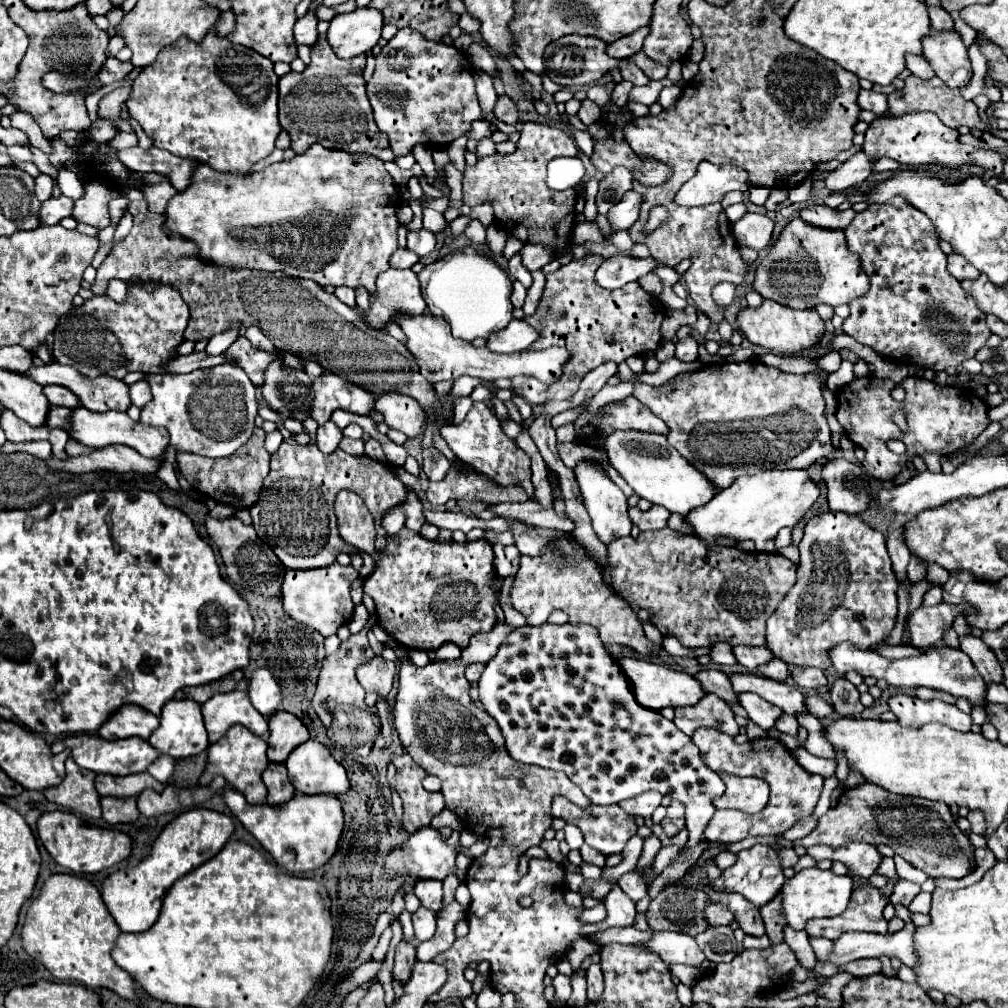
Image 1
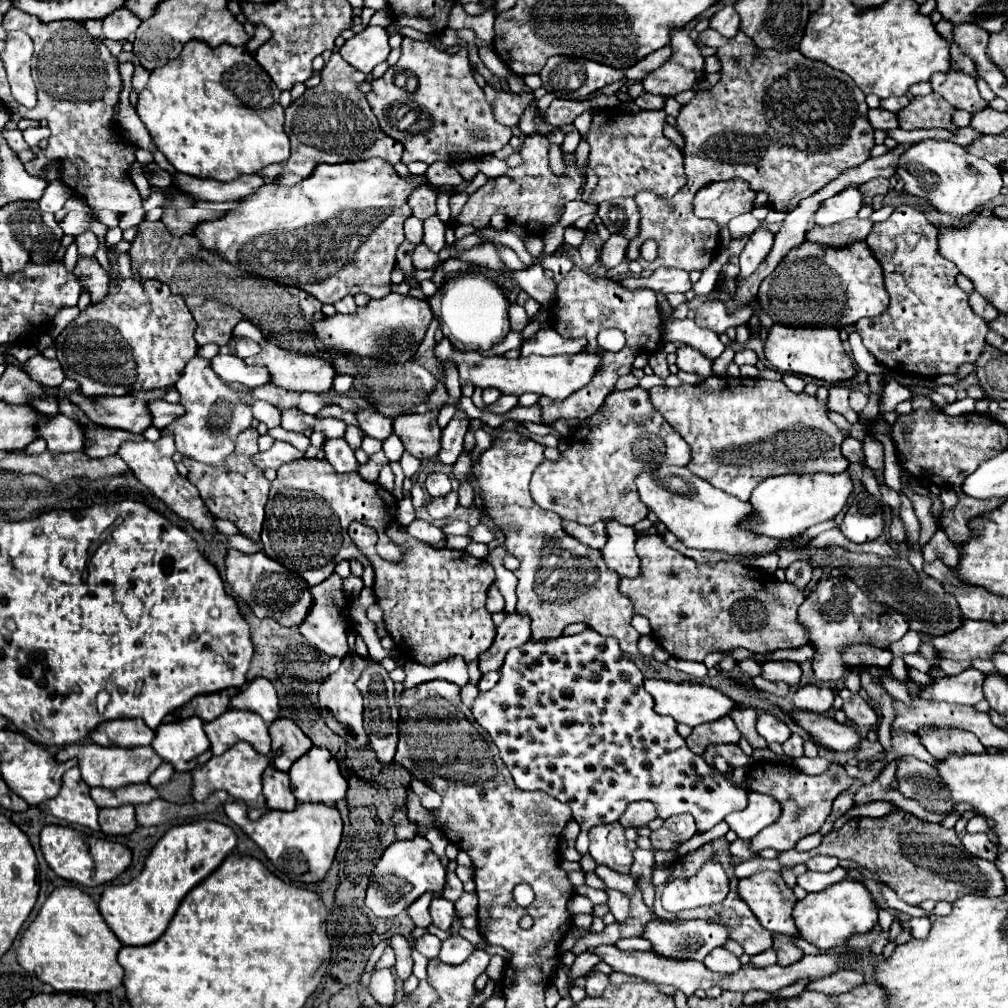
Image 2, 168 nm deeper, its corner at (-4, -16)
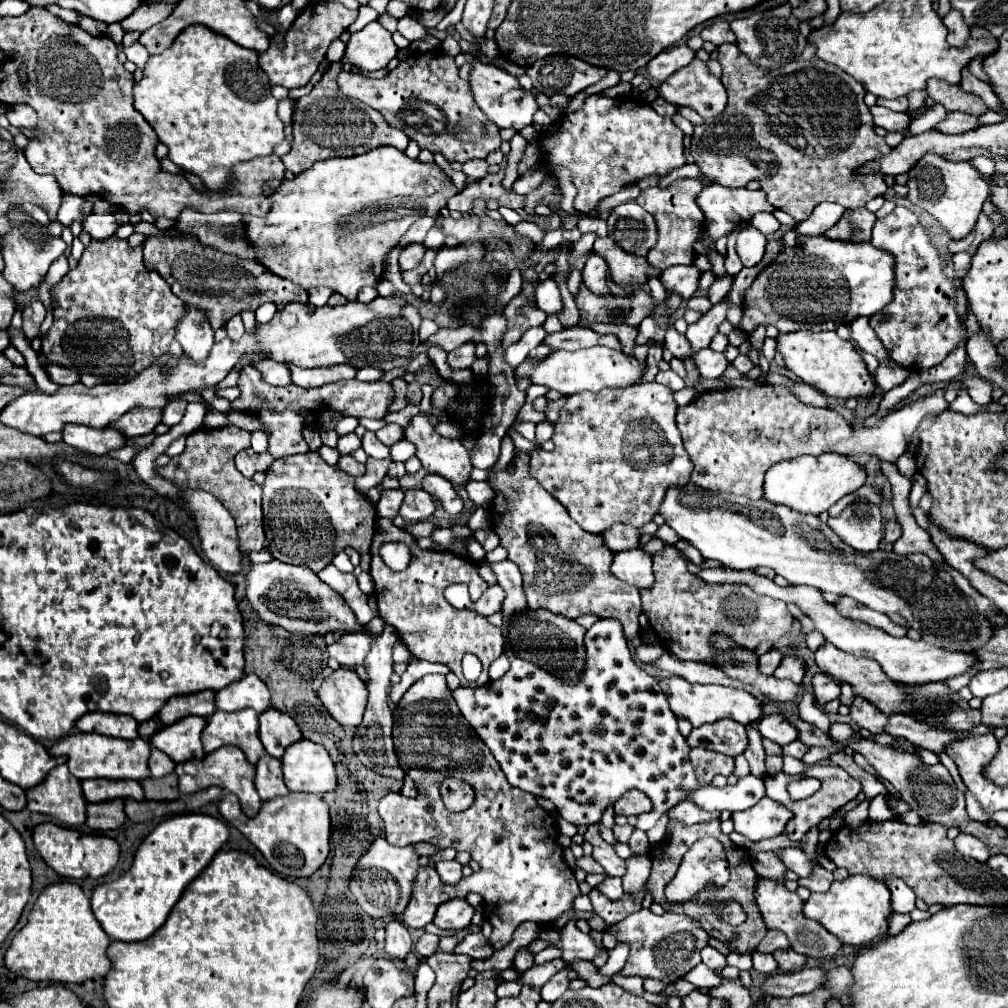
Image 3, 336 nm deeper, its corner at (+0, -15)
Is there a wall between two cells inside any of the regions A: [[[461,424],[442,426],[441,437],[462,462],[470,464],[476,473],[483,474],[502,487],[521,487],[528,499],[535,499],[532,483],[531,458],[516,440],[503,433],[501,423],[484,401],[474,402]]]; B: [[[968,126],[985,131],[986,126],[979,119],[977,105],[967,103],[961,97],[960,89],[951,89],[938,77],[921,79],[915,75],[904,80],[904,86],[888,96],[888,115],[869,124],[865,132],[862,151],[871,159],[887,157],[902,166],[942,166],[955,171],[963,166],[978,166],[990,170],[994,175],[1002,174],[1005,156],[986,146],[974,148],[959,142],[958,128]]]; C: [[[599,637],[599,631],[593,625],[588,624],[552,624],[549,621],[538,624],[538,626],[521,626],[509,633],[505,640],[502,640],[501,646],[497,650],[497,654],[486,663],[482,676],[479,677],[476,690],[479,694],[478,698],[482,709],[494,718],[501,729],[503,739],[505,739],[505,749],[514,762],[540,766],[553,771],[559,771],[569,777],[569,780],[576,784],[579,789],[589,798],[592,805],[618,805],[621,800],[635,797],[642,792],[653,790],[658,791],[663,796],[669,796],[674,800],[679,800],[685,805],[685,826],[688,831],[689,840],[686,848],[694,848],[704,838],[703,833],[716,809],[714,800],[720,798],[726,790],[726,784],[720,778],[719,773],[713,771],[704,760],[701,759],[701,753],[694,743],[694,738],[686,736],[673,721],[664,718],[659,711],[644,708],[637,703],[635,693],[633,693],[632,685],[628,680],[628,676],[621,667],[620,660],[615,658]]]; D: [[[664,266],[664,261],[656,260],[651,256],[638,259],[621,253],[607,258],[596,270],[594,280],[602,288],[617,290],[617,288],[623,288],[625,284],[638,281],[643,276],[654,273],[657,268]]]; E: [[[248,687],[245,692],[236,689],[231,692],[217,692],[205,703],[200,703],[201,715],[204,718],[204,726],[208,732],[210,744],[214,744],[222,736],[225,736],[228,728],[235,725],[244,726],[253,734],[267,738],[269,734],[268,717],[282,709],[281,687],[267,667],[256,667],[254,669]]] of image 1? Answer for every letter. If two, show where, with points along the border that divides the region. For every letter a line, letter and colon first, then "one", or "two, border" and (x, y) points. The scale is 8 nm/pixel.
A: one
B: two, border (888, 115), (900, 116), (914, 111), (929, 111), (934, 113), (946, 125), (956, 129)
C: one
D: one
E: two, border (246, 691), (252, 705), (267, 717)

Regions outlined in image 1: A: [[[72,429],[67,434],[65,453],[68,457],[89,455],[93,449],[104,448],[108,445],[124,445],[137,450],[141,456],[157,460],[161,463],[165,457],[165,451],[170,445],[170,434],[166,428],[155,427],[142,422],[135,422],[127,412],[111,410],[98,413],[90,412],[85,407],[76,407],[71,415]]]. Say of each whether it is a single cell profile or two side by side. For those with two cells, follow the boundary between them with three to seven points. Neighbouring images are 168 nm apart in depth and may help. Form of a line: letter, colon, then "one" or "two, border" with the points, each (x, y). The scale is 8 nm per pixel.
A: two, border (67, 437), (74, 438), (92, 449)

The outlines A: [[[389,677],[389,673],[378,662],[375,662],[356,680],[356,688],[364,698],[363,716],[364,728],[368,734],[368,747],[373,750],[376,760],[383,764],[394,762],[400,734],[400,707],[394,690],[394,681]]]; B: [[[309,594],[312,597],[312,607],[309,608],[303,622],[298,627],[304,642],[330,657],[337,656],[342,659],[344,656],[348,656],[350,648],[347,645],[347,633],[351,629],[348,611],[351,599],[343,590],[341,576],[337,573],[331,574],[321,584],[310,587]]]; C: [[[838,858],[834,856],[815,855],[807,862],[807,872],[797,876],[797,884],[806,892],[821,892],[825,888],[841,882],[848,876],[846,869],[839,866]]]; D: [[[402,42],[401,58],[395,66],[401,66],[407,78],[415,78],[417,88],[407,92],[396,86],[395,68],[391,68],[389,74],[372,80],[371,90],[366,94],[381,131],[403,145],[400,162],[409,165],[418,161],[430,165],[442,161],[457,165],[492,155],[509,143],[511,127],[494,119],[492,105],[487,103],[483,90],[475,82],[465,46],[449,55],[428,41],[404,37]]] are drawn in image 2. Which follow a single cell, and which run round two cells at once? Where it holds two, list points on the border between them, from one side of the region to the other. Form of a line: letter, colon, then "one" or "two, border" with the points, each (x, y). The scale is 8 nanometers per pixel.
A: one
B: one
C: two, border (838, 865), (831, 871), (819, 872), (808, 870)
D: one

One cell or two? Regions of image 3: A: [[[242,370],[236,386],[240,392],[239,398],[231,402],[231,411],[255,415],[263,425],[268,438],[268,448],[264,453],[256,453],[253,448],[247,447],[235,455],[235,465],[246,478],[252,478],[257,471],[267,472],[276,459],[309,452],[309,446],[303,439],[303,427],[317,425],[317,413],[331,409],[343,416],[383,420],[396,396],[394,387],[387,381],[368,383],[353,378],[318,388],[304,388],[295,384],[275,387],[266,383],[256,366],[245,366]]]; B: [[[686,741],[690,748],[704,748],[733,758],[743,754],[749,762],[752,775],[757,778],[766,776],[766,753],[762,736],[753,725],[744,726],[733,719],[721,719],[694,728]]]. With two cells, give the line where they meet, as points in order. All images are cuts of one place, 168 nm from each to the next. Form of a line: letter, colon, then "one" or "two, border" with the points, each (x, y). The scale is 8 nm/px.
A: one
B: two, border (746, 726), (747, 743), (742, 753)

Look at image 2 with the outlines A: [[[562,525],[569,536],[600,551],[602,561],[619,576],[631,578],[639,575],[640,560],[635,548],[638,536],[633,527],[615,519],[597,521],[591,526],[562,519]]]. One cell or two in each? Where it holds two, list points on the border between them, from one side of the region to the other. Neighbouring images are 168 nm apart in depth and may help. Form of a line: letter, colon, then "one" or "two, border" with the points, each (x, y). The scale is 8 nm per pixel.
A: two, border (605, 521), (604, 527), (607, 540), (599, 550)

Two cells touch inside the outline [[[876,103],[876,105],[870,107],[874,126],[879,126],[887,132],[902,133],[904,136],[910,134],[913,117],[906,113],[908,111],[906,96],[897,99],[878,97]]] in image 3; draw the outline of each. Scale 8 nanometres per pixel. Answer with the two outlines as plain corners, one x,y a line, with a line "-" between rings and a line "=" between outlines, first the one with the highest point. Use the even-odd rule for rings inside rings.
906,96
897,99
886,99
884,97
878,97
876,103
877,105
886,107
891,111
896,111
896,112
908,111
908,100
=
874,105
870,107
870,115
873,116
874,126
879,126
887,132
902,133
904,136
910,134
910,126
912,122
912,116
906,112
896,112
882,107
880,105

